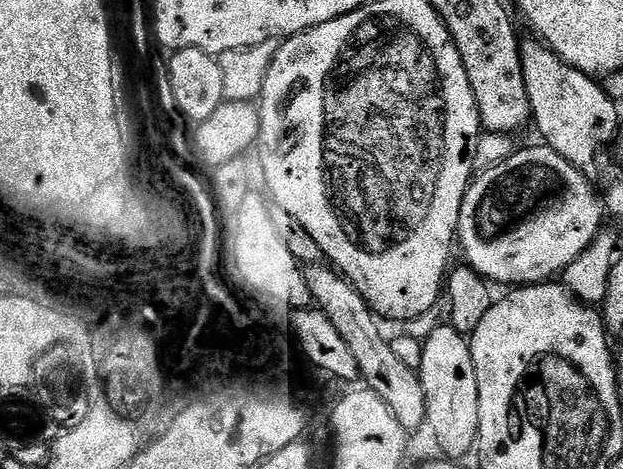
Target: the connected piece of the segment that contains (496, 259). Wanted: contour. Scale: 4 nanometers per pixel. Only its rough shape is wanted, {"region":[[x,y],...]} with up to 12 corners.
{"region":[[549,145],[470,182],[457,244],[495,286],[549,282],[603,232]]}

